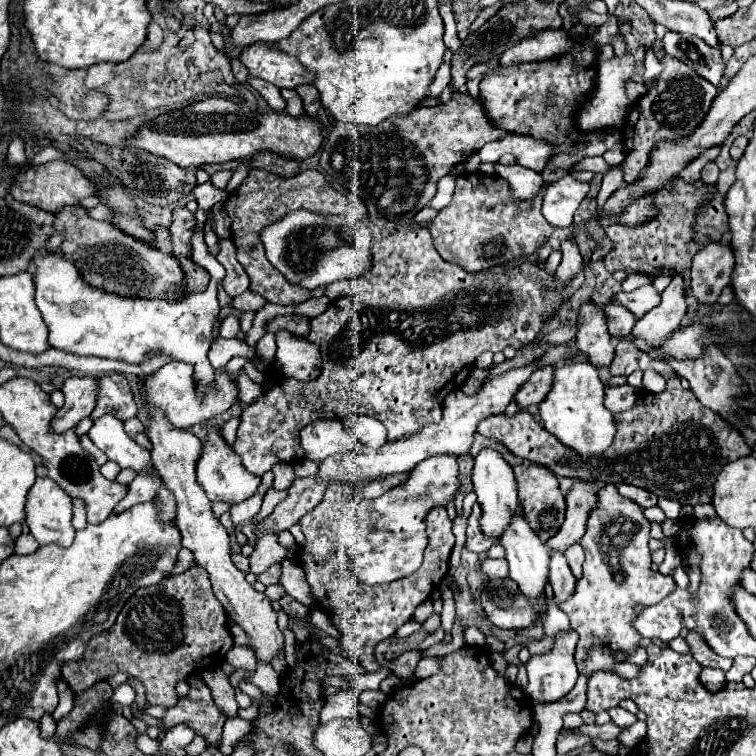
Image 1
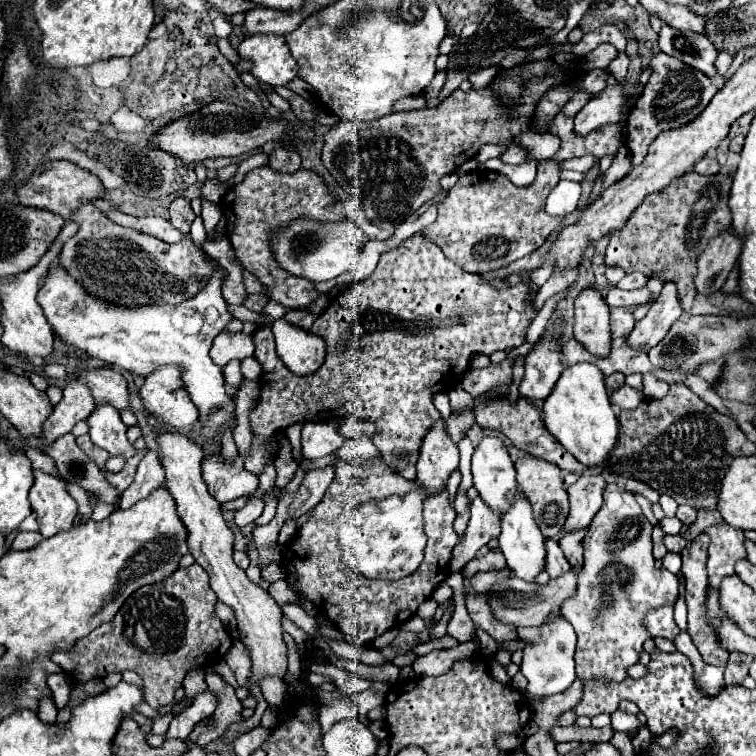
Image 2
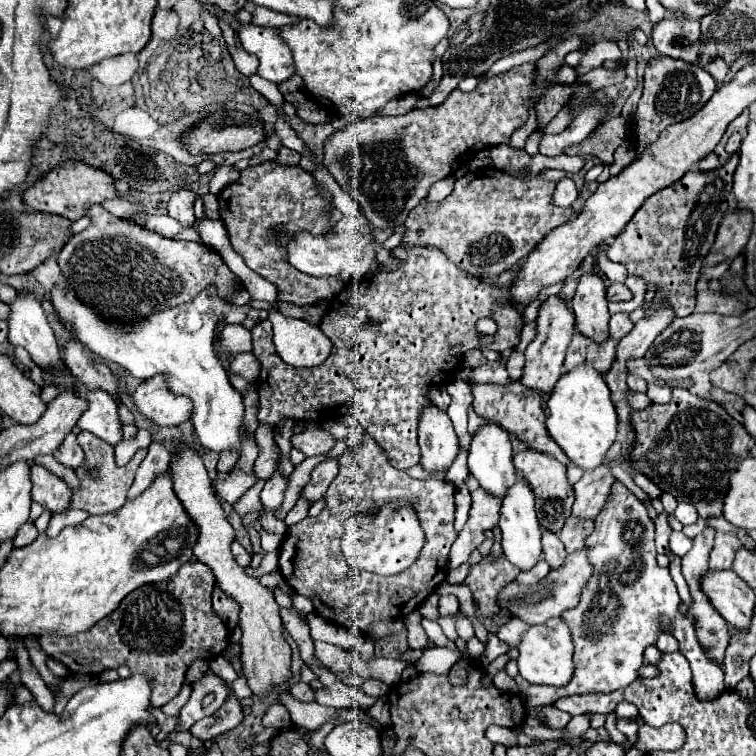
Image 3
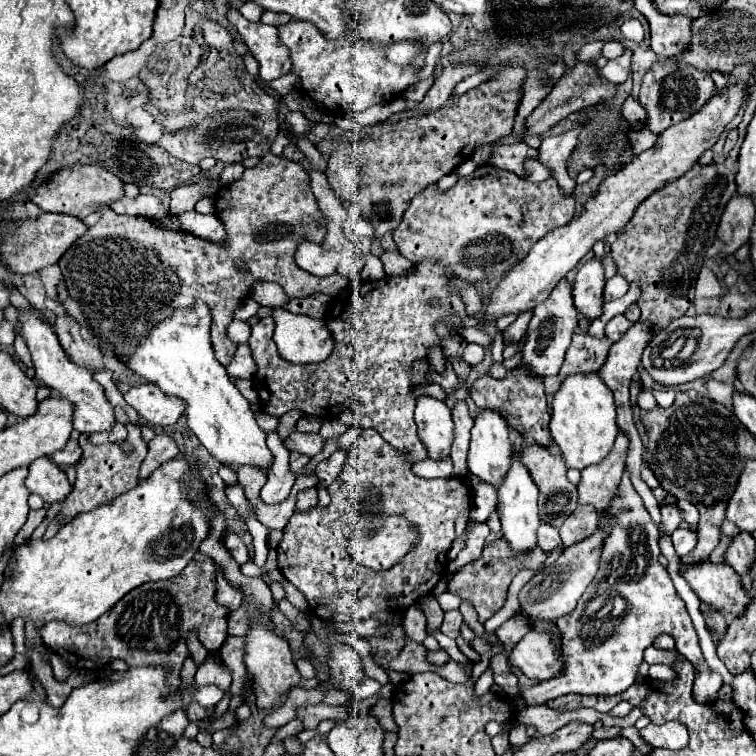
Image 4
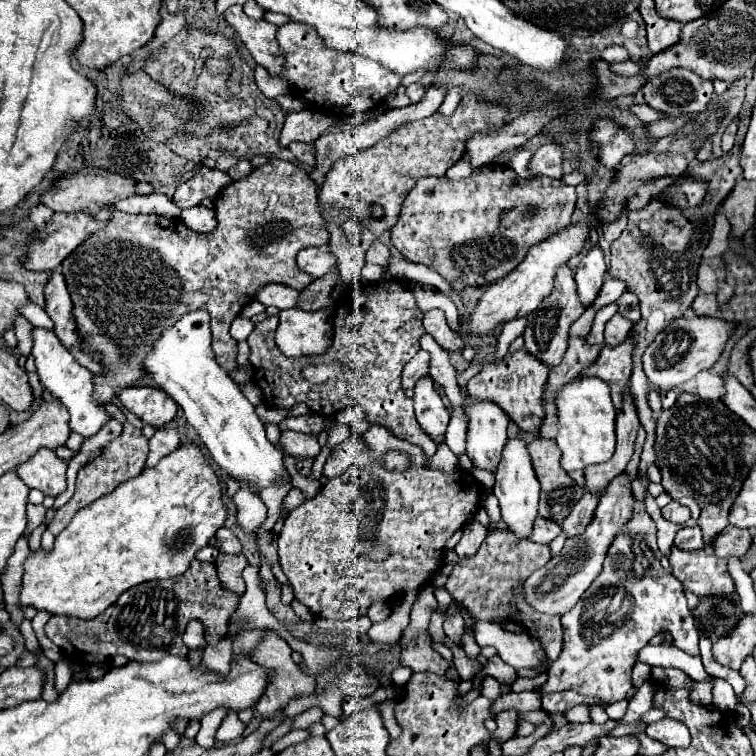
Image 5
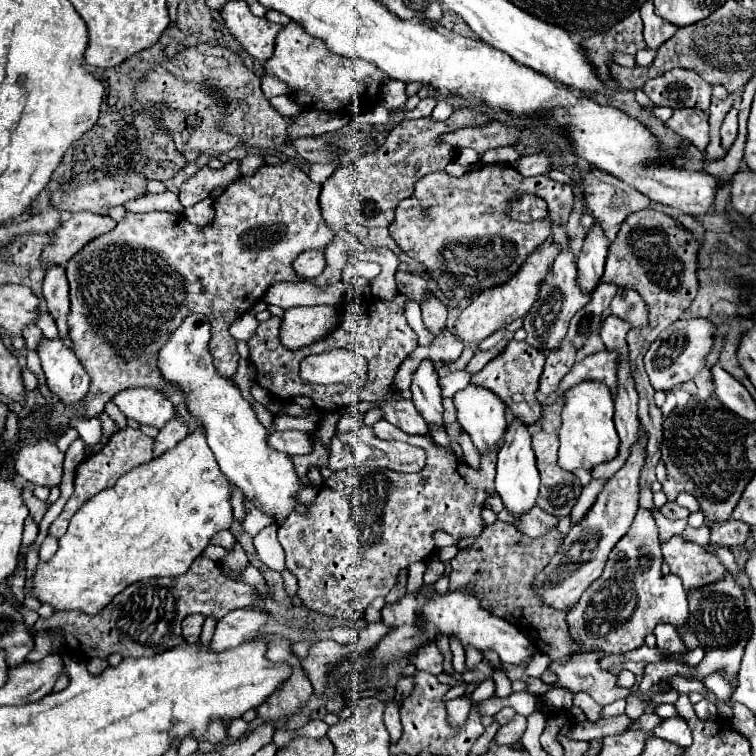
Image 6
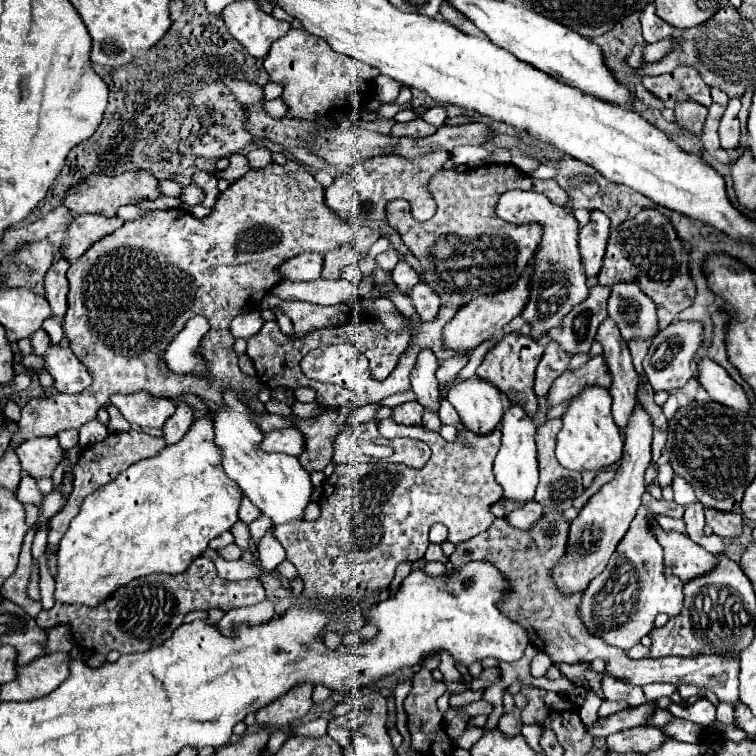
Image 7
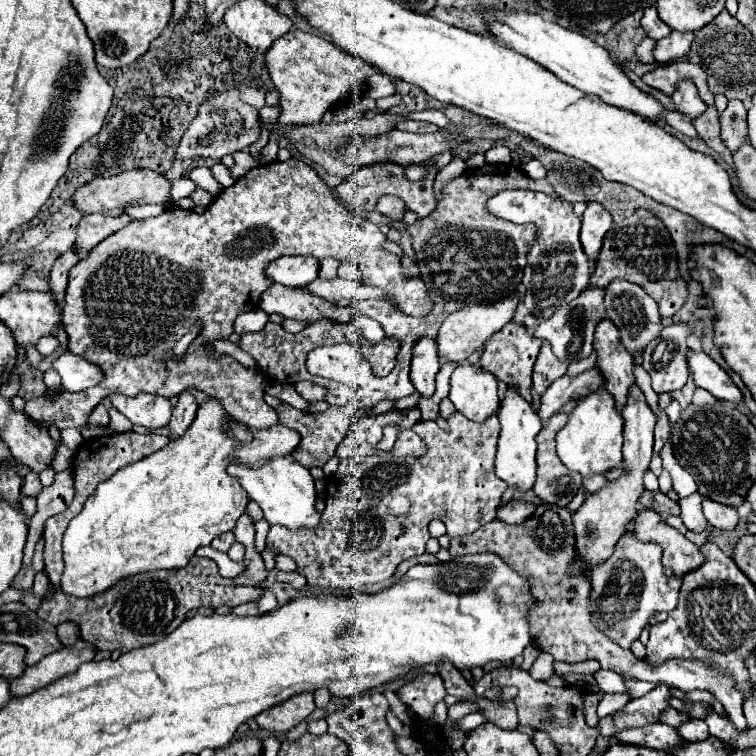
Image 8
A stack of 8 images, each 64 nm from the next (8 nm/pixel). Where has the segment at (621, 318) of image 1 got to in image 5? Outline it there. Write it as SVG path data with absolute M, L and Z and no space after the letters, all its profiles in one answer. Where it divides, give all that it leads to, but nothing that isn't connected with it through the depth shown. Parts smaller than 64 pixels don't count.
M614 314L614 316L608 320L606 330L604 330L604 340L606 340L606 344L608 344L608 346L618 346L618 344L622 344L622 342L626 340L630 328L632 328L632 322L630 322L630 320L626 320L626 318L620 316L620 314Z

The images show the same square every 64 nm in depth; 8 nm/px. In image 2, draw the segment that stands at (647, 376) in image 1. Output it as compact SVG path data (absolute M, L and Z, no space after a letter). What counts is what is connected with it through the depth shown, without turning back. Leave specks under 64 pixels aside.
M652 374L644 376L644 396L650 400L660 400L668 394L668 384L662 380L656 380Z

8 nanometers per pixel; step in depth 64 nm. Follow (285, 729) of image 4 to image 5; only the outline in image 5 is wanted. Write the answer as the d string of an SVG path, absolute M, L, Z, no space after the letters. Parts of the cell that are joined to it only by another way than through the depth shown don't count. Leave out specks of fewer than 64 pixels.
M313 707L305 712L297 715L294 718L294 722L292 725L292 730L296 729L308 729L313 723L319 722L323 717L324 712L320 707Z

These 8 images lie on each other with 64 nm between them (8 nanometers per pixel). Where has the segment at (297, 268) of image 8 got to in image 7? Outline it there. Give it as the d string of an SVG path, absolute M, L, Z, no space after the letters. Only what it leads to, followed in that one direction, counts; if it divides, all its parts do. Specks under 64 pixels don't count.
M300 254L294 256L292 260L286 260L278 274L282 280L292 280L292 282L308 282L320 278L322 272L322 256L320 254Z

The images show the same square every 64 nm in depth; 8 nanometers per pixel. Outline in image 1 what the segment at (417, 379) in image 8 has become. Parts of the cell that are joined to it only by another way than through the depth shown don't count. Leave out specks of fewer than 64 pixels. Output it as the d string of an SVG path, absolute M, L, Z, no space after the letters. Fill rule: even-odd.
M428 456L422 460L404 484L394 486L376 500L362 500L358 506L360 536L346 546L350 568L364 584L384 584L410 576L420 568L420 556L428 544L426 514L430 508L448 504L458 492L458 458L456 456ZM392 504L390 510L386 506Z

